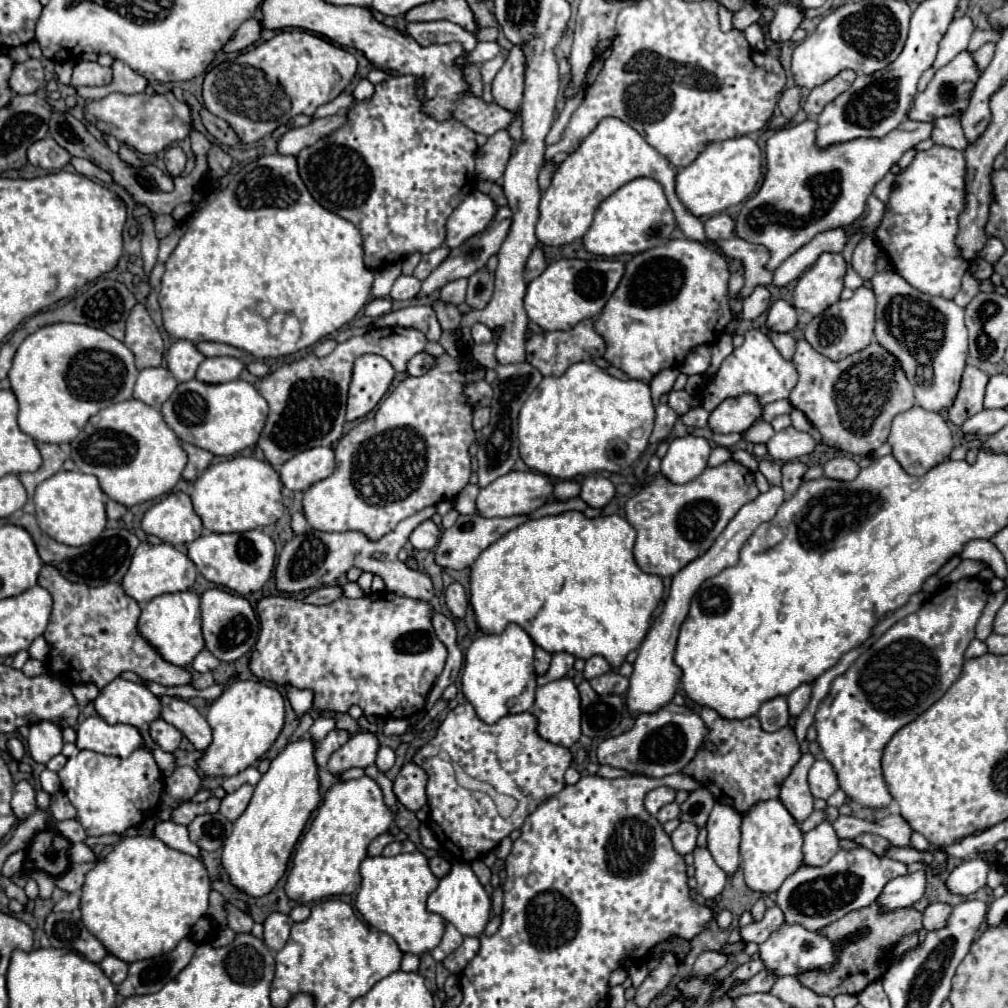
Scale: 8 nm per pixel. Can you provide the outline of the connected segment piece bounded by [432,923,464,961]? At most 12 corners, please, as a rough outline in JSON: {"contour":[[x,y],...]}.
{"contour":[[446,923],[440,945],[432,951],[436,961],[462,945],[462,933]]}

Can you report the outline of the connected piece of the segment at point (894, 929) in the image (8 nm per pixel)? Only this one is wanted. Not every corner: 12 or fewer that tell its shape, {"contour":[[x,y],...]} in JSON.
{"contour":[[872,903],[818,931],[836,943],[830,971],[798,981],[818,995],[858,995],[880,981],[900,939],[922,929],[912,907]]}

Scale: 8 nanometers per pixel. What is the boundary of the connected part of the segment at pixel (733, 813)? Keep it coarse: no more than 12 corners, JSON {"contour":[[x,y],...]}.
{"contour":[[716,803],[708,851],[732,875],[738,865],[742,815]]}

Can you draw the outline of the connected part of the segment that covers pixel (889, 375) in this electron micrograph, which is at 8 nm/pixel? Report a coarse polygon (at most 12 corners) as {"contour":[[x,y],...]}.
{"contour":[[798,341],[788,397],[822,443],[868,455],[916,405],[876,341],[832,361]]}

